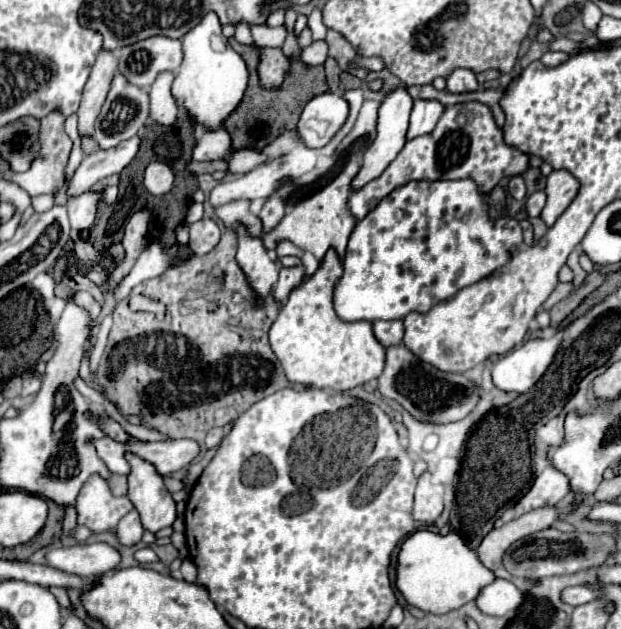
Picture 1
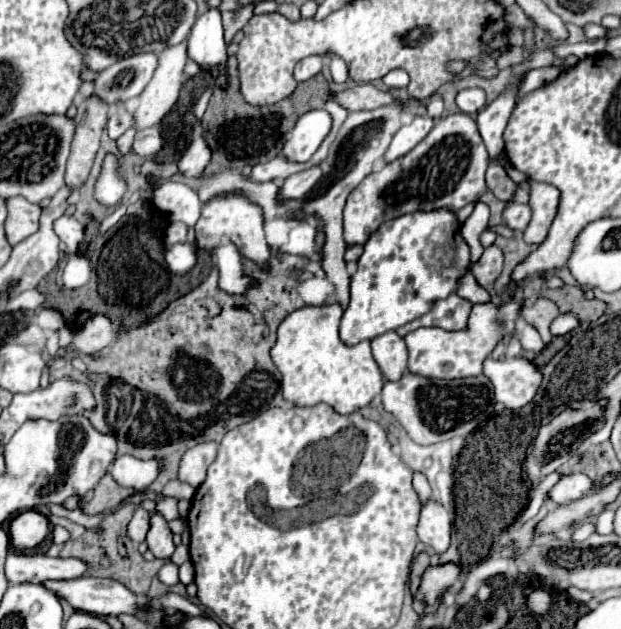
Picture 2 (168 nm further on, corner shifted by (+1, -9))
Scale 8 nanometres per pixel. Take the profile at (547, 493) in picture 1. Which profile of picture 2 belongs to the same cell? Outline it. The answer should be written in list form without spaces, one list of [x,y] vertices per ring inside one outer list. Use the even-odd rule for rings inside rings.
[[[578,473],[578,475],[568,475],[568,477],[562,477],[550,491],[548,491],[548,499],[554,503],[554,505],[566,505],[570,501],[576,501],[584,495],[590,493],[590,487],[592,487],[592,481],[584,475],[584,473]]]

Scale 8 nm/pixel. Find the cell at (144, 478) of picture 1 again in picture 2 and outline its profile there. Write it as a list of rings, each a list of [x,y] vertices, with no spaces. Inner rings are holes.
[[[152,511],[150,515],[150,529],[146,535],[146,543],[154,553],[154,557],[170,557],[174,553],[172,531],[168,527],[168,521],[158,511]]]

